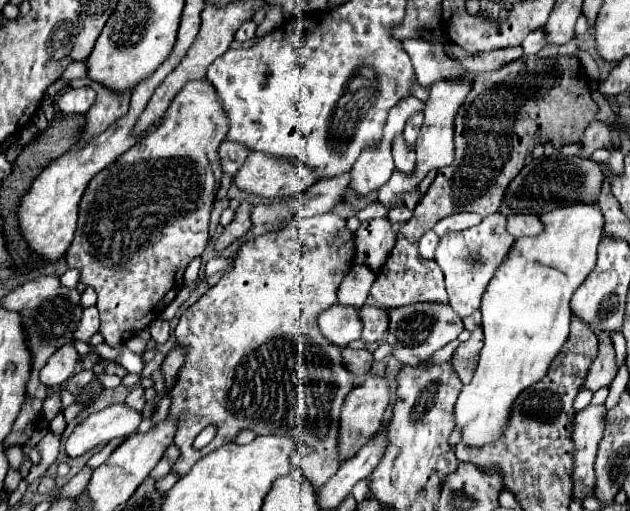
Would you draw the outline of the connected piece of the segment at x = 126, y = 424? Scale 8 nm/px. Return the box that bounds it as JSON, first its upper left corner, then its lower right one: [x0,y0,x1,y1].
[66,402,142,458]

